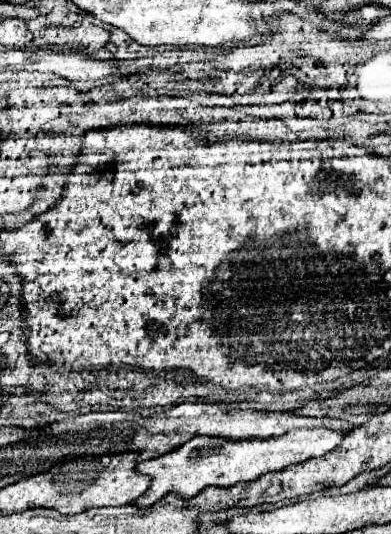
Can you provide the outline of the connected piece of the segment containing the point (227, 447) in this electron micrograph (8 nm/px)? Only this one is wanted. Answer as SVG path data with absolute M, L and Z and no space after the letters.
M327 427L295 429L275 439L239 439L239 443L231 443L231 439L215 439L209 435L197 435L195 439L191 439L191 443L183 443L183 447L177 447L175 451L171 451L171 455L161 455L159 459L137 463L137 471L151 475L153 483L147 489L147 493L135 501L135 505L149 507L169 491L189 499L207 485L229 487L239 481L255 481L259 475L267 471L285 469L287 465L325 455L327 451L333 451L335 447L339 447L339 443L347 435L349 431L333 431Z

